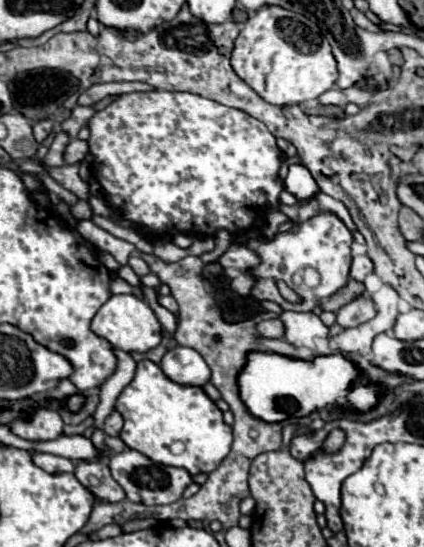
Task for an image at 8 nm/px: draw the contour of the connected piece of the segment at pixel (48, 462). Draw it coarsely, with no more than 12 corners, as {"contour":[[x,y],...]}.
{"contour":[[34,453],[34,465],[46,473],[74,473],[70,459]]}

